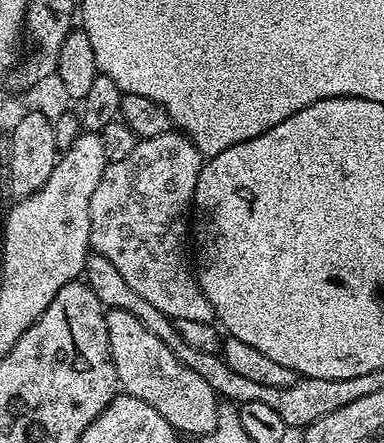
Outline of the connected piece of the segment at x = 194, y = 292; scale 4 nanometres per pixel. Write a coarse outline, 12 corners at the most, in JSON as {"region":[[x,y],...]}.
{"region":[[178,130],[110,162],[91,247],[174,322],[212,323],[189,259],[204,157]]}

